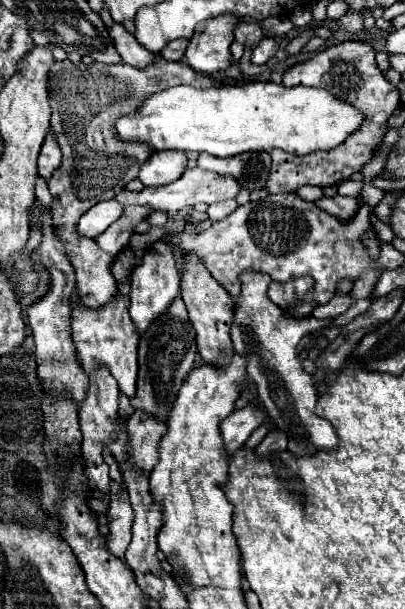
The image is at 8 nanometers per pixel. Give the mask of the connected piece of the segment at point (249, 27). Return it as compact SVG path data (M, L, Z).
M238 22L234 30L234 38L246 48L254 48L262 40L262 28L258 22Z

